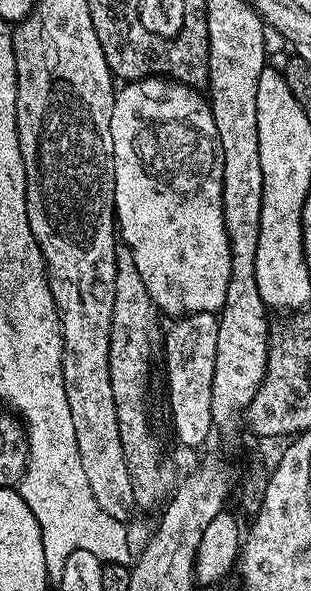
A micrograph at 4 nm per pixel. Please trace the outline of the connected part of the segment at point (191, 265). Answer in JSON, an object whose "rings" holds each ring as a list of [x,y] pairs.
{"rings":[[[145,77],[143,81],[131,81],[123,84],[114,94],[112,107],[112,147],[114,148],[114,213],[116,216],[116,229],[120,234],[123,246],[129,248],[136,271],[140,271],[140,279],[144,279],[144,287],[154,304],[170,319],[185,317],[191,313],[218,313],[224,303],[224,295],[228,291],[230,278],[230,240],[226,234],[224,211],[222,210],[222,167],[210,157],[202,161],[202,165],[186,165],[186,133],[207,133],[213,135],[216,123],[212,119],[210,102],[202,97],[197,88],[192,85],[183,85],[181,81],[172,81],[165,77]]]}

